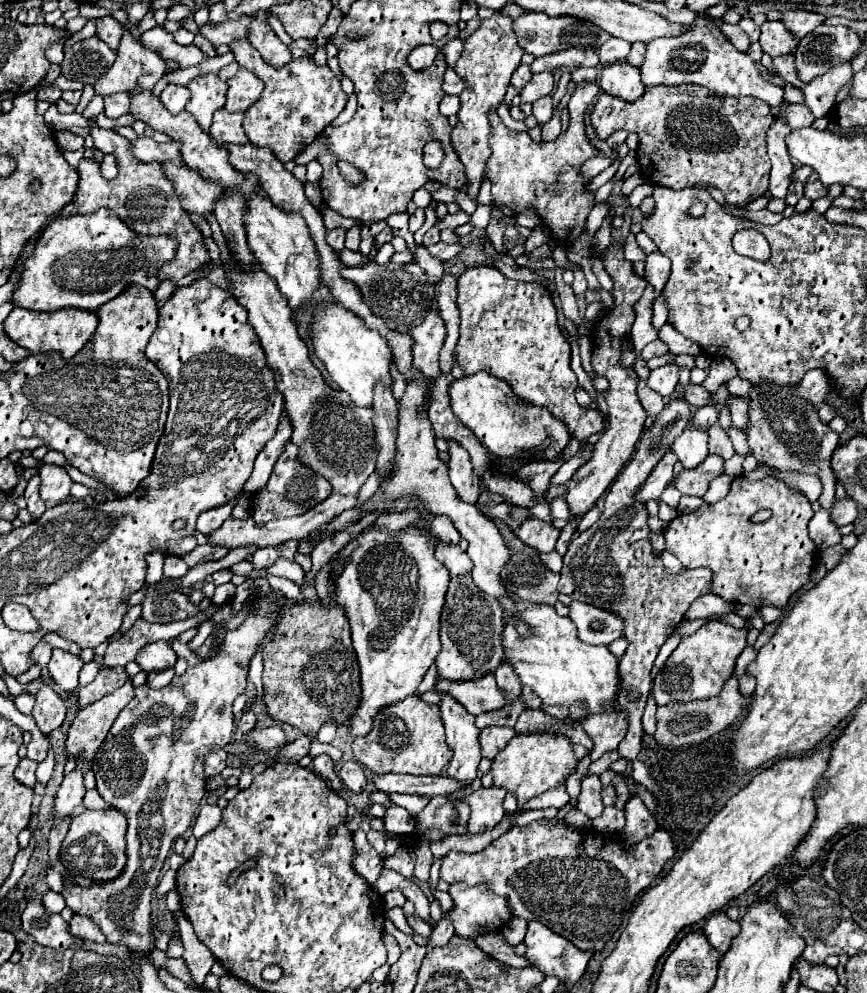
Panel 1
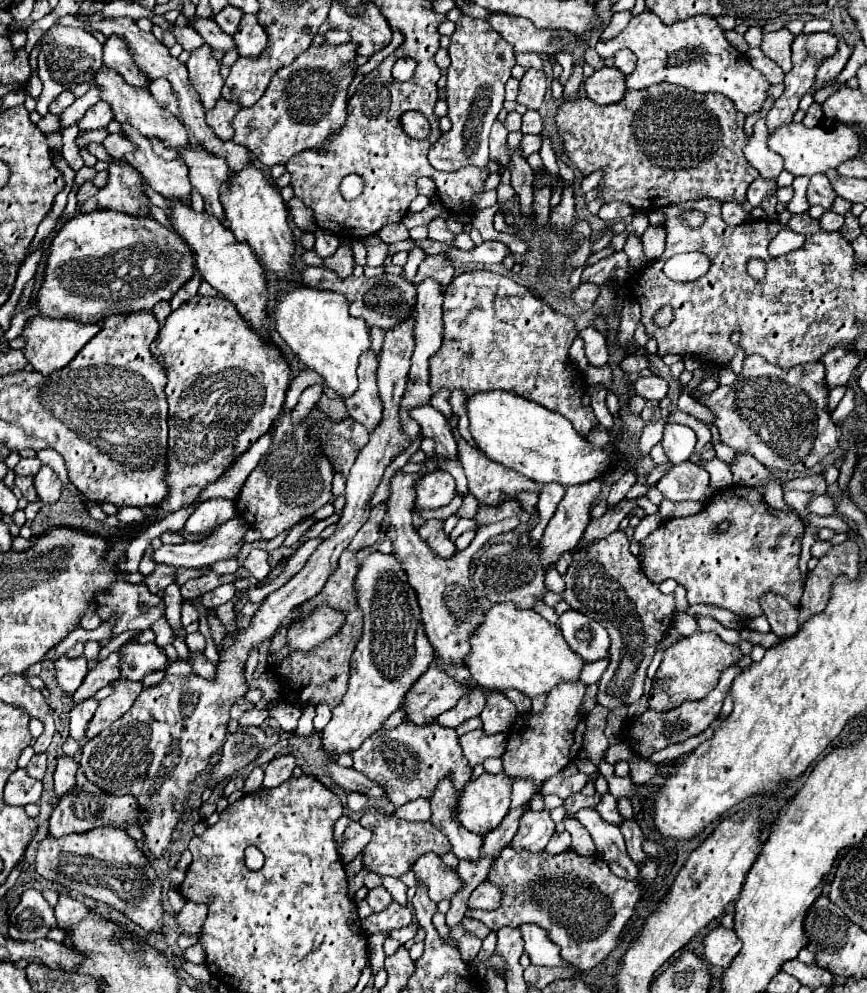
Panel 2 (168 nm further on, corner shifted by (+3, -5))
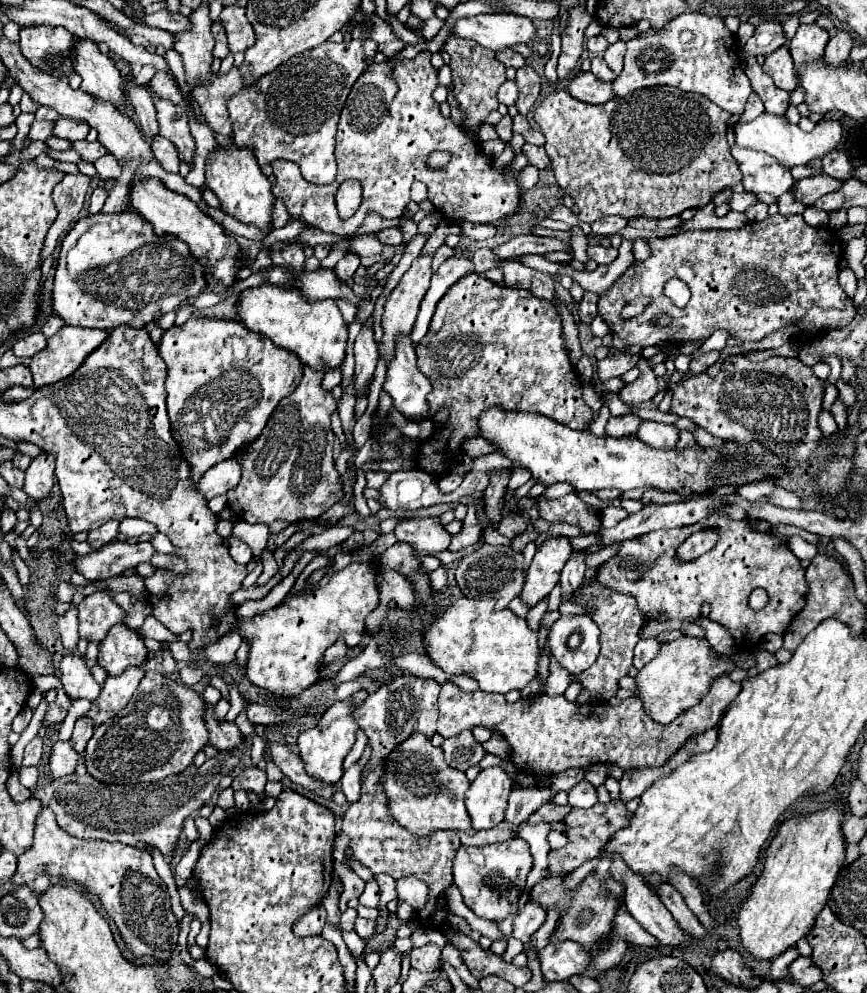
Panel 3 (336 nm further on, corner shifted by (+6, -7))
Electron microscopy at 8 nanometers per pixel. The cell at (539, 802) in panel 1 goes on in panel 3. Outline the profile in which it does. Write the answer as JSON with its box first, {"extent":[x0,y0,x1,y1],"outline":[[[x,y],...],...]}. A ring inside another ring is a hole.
{"extent":[409,943,441,971],"outline":[[[429,943],[429,945],[423,945],[423,947],[411,949],[409,959],[411,959],[413,969],[433,971],[433,969],[441,967],[441,949],[437,945]]]}

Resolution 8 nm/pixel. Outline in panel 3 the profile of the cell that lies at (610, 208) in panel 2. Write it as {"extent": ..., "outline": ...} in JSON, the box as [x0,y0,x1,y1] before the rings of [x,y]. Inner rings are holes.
{"extent":[591,215,627,234],"outline":[[[618,215],[608,216],[591,224],[593,234],[615,234],[621,231],[627,225],[627,219]]]}

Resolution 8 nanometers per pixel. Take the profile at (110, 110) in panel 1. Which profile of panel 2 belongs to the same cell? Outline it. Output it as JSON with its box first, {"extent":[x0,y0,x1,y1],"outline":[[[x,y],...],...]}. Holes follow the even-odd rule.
{"extent":[78,101,114,131],"outline":[[[98,101],[98,105],[94,105],[86,111],[86,115],[78,121],[78,125],[84,131],[102,129],[102,127],[108,127],[108,123],[112,119],[114,119],[114,113],[110,111],[110,105],[106,105],[106,101]]]}

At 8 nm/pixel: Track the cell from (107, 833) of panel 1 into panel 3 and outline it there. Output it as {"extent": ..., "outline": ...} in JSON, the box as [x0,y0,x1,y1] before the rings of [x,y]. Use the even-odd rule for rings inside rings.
{"extent":[11,807,179,963],"outline":[[[43,807],[35,819],[35,841],[29,851],[17,857],[17,871],[11,875],[13,885],[29,885],[41,871],[79,883],[97,895],[115,921],[121,939],[133,955],[151,955],[159,963],[169,963],[179,937],[179,923],[171,911],[169,893],[153,867],[147,851],[123,843],[83,841],[67,835],[55,821],[55,815]]]}

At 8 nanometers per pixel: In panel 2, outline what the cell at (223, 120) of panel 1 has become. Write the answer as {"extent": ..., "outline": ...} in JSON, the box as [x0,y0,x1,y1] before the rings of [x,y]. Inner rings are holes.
{"extent":[206,99,240,141],"outline":[[[220,99],[218,105],[206,113],[206,123],[214,129],[214,133],[222,139],[222,141],[228,141],[232,139],[234,135],[234,129],[232,129],[232,119],[234,115],[240,111],[240,105],[238,103],[230,103],[230,101],[224,101]]]}

